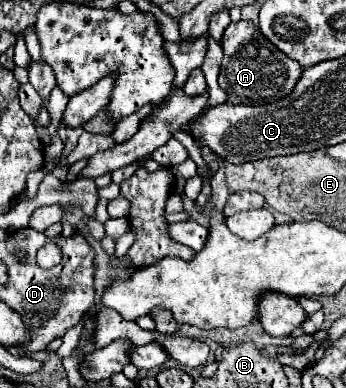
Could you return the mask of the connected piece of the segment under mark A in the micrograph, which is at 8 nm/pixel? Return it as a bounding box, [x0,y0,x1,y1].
[220,21,300,105]

